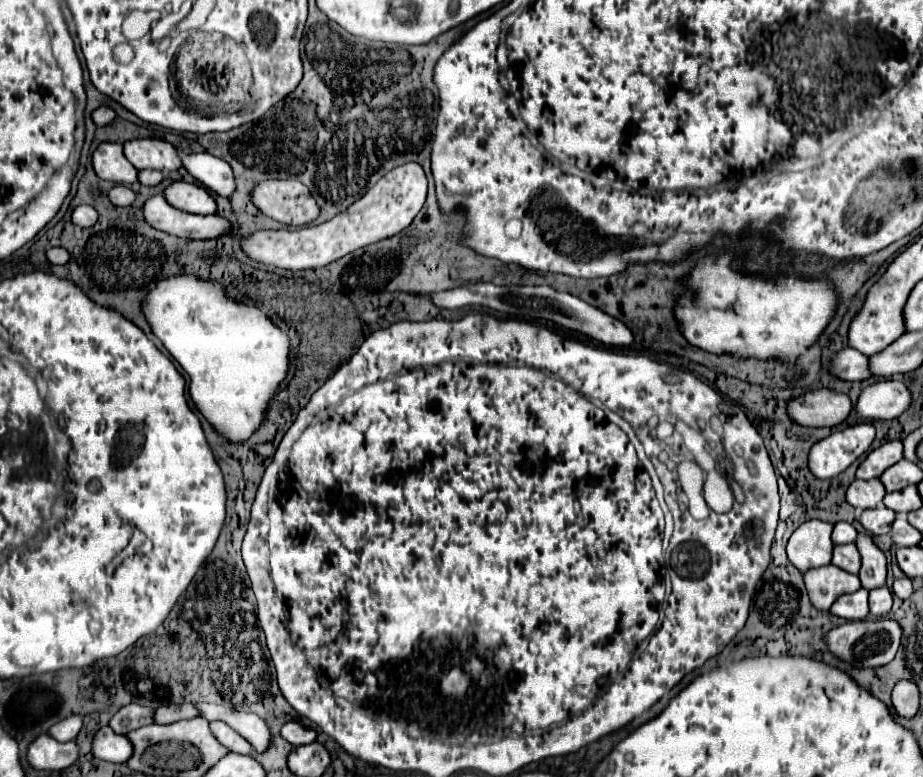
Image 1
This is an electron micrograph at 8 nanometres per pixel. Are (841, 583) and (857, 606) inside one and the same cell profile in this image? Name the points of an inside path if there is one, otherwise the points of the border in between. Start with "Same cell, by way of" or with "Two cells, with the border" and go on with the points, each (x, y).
Two cells, with the border (830, 611), (837, 598), (845, 594), (857, 592), (862, 587)

